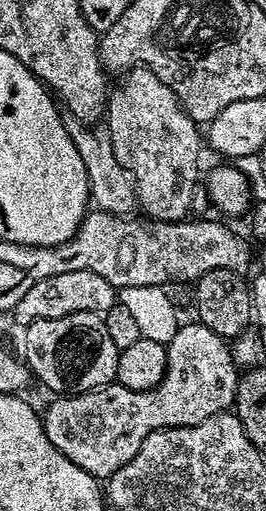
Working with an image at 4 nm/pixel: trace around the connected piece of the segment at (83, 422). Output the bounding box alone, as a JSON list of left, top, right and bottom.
[43,321,240,481]

